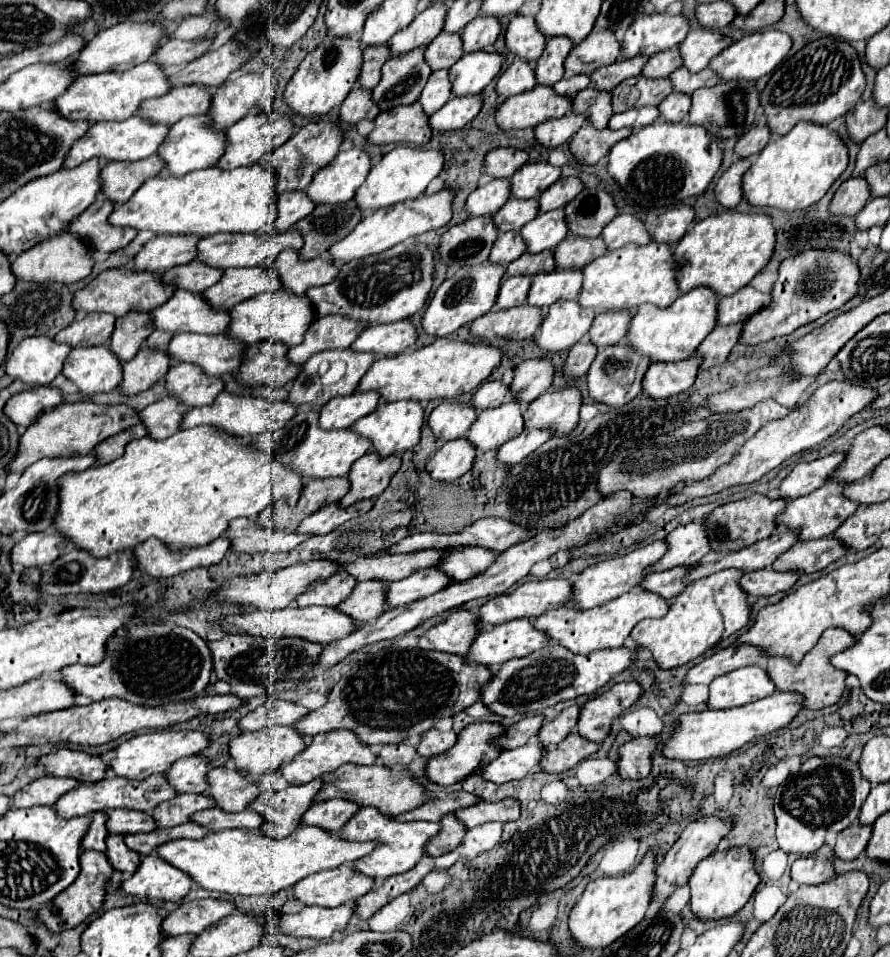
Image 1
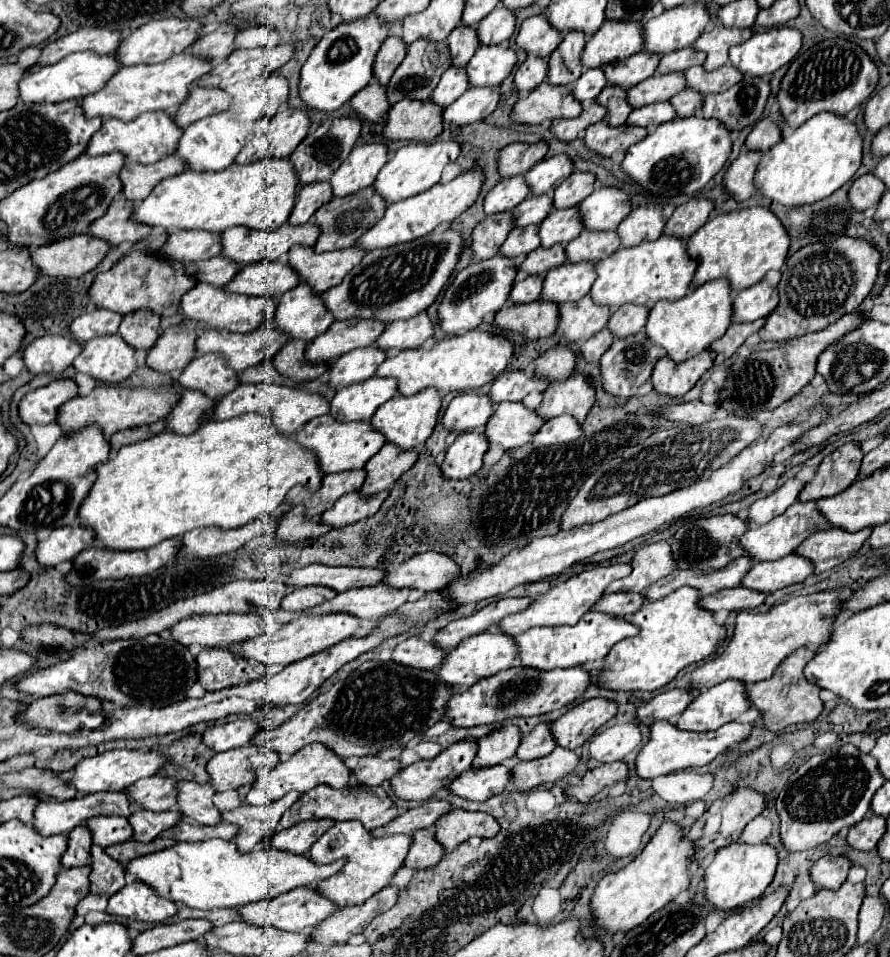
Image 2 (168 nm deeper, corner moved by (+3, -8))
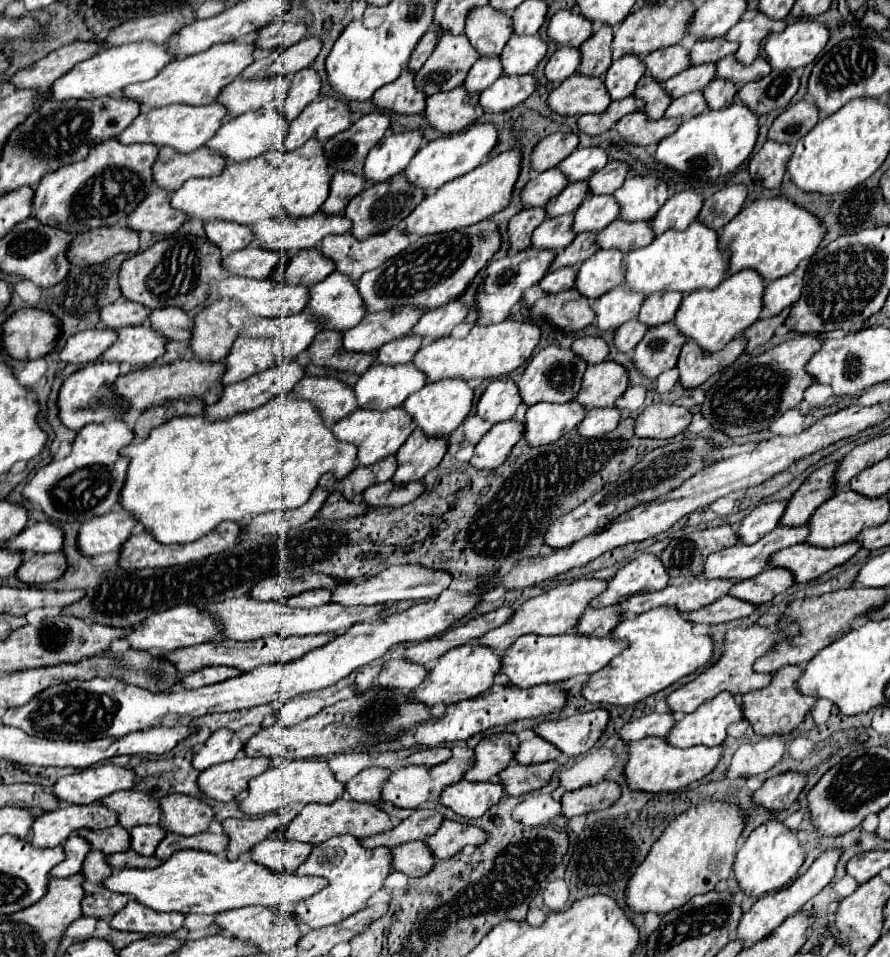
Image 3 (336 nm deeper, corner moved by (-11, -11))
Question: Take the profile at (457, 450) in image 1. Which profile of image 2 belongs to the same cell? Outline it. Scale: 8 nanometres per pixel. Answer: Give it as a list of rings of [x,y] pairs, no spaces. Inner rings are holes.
[[[465,431],[457,433],[455,443],[447,449],[447,457],[441,465],[441,471],[447,479],[467,479],[481,469],[481,459],[489,449],[485,433]]]

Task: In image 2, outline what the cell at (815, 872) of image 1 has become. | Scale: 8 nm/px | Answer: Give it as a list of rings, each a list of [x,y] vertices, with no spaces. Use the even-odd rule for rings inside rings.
[[[825,855],[821,857],[813,869],[811,869],[811,877],[817,885],[821,885],[823,889],[837,889],[839,885],[845,883],[847,873],[851,869],[851,859],[847,857],[833,857],[833,855]]]

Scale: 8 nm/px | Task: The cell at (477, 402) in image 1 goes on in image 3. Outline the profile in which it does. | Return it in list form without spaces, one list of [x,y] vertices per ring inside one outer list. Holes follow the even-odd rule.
[[[549,346],[545,350],[541,350],[529,362],[529,366],[525,368],[521,380],[517,382],[521,400],[527,406],[537,404],[537,402],[557,402],[557,404],[569,402],[569,400],[575,398],[575,392],[579,390],[581,376],[585,372],[585,368],[587,368],[587,362],[585,360],[579,360],[579,356],[575,356],[571,350],[563,350],[563,348],[557,348],[557,346]],[[527,398],[539,398],[539,400],[527,400]]]

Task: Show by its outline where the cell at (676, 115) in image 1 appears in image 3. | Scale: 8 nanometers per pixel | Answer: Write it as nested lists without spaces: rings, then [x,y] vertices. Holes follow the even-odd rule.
[[[713,80],[711,84],[707,84],[707,88],[703,88],[703,98],[705,98],[709,110],[721,110],[733,102],[735,92],[737,92],[735,84],[725,84],[723,80]]]

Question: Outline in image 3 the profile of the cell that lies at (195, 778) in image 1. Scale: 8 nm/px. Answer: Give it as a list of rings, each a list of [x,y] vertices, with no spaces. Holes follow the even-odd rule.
[[[123,790],[107,796],[103,804],[119,812],[119,824],[127,830],[139,824],[159,824],[163,818],[159,798],[151,796],[151,792]]]

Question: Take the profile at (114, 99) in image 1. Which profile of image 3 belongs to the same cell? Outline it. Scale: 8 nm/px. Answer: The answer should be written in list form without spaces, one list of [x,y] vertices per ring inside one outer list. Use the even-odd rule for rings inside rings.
[[[251,42],[215,44],[201,54],[193,54],[187,56],[185,60],[169,62],[159,72],[159,76],[123,88],[121,96],[137,102],[139,106],[151,106],[151,108],[161,108],[169,104],[211,104],[215,102],[219,90],[227,86],[231,80],[235,80],[243,72],[243,68],[247,68],[251,62],[253,62]]]

